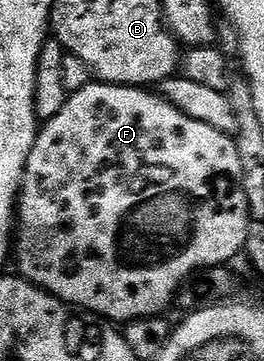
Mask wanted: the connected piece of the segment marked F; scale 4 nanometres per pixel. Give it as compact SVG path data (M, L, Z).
M91 83L79 93L69 94L64 107L58 114L45 122L38 130L32 151L28 155L26 170L22 176L22 188L16 202L16 257L18 269L27 281L45 289L61 301L87 313L97 313L99 317L111 322L129 323L139 317L157 317L166 304L175 300L182 288L182 282L193 277L199 269L212 269L225 266L234 256L246 248L248 239L248 199L242 190L242 168L238 148L234 146L234 137L229 133L216 131L208 123L188 119L184 111L172 107L157 92L146 87L133 85L108 85Z

